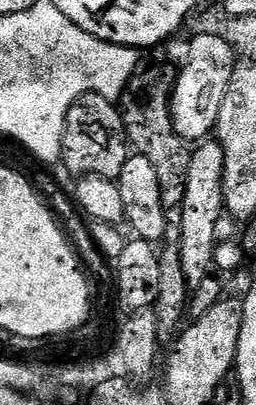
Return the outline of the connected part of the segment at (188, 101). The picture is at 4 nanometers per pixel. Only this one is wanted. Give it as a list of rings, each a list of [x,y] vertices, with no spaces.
[[[220,32],[197,33],[185,45],[185,62],[180,62],[177,85],[173,88],[173,126],[175,131],[187,143],[200,143],[216,130],[219,119],[219,107],[223,107],[223,95],[233,78],[235,58],[233,49]]]

